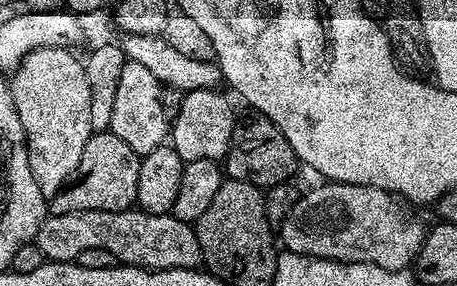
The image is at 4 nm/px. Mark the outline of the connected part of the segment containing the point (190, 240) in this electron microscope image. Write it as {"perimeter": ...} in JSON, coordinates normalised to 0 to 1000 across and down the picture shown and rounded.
{"perimeter":[[[300,724],[271,738],[158,738],[149,752],[103,755],[79,846],[101,913],[162,920],[175,878],[225,867],[241,878],[258,920],[295,927],[302,941],[433,941],[442,927],[433,822],[418,776],[385,766],[372,745],[313,745]]]}

